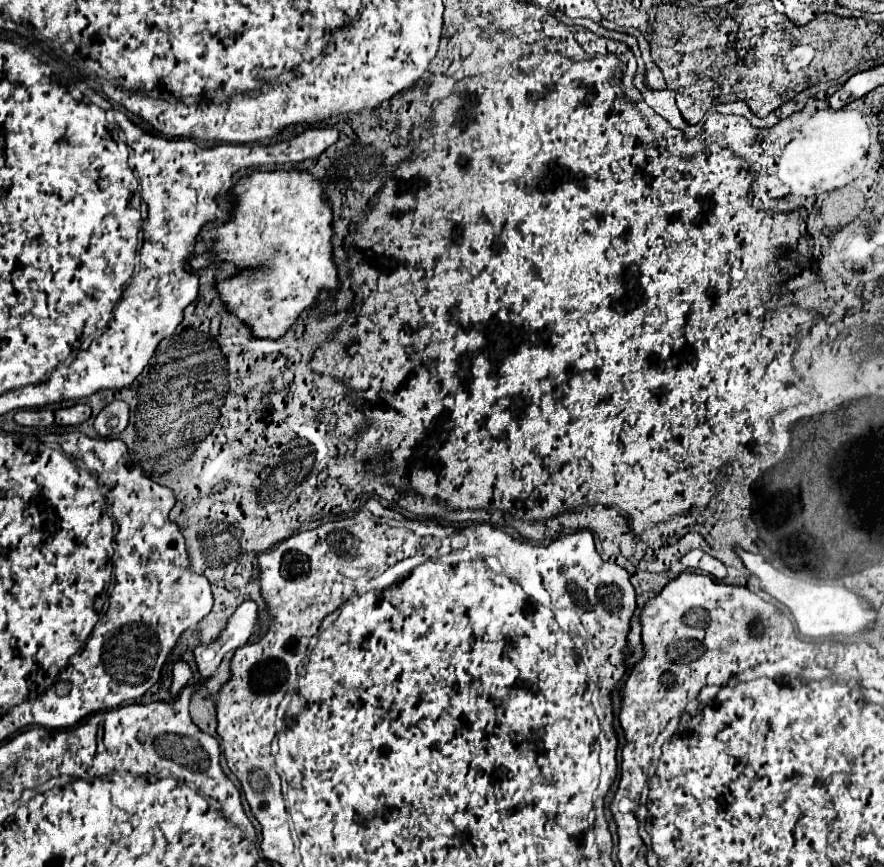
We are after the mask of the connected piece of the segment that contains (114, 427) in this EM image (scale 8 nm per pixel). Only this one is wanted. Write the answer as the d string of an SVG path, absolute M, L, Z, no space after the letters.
M114 401L106 405L94 421L94 429L98 431L100 437L114 437L122 433L126 425L128 425L128 405L124 401Z

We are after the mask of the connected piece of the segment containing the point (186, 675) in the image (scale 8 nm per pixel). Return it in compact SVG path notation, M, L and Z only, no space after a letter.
M178 661L174 665L174 681L172 681L172 687L170 687L170 695L176 695L186 683L190 683L190 679L192 679L192 673L190 673L188 663Z

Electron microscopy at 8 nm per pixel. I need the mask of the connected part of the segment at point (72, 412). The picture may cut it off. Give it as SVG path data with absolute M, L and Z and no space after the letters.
M76 403L70 407L60 407L54 411L56 423L60 425L78 425L90 417L90 407L86 403Z

